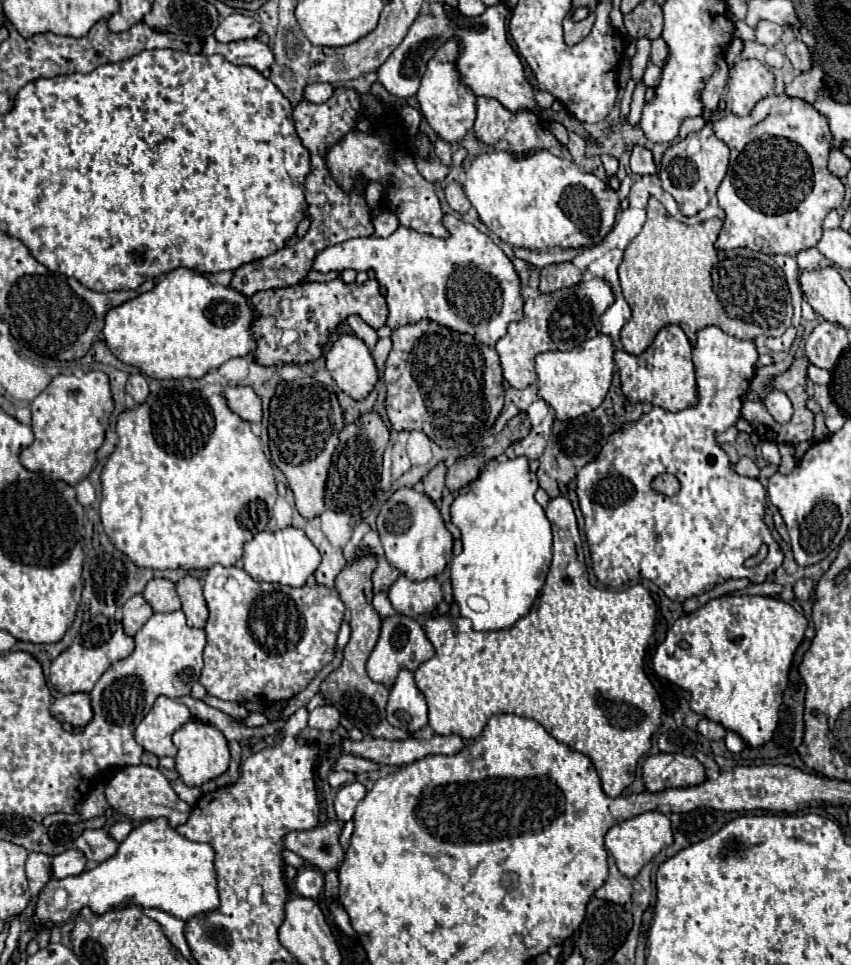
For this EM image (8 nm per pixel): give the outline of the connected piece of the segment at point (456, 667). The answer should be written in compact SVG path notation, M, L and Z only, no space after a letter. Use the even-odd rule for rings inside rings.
M554 565L532 611L506 631L478 633L464 617L430 617L424 623L424 631L436 655L418 667L414 683L426 697L428 725L434 733L456 733L470 741L480 737L492 715L514 713L532 717L572 751L590 757L604 793L618 797L622 789L632 783L638 759L650 749L652 735L662 725L662 701L644 673L644 655L656 623L656 603L640 583L624 591L610 591L607 587L590 585L586 577L588 575L570 579L562 565ZM606 703L626 703L616 705L616 723L608 719Z

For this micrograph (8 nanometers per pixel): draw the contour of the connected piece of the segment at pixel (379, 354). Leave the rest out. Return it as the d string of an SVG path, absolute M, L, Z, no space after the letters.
M382 337L382 339L378 339L378 343L376 343L374 351L372 351L374 361L376 361L376 367L378 367L380 373L382 373L382 369L384 369L384 361L386 361L386 357L388 357L388 353L390 353L390 347L392 347L390 337Z

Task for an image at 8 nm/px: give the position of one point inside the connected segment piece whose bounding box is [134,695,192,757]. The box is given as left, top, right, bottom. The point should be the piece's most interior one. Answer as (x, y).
(155, 732)

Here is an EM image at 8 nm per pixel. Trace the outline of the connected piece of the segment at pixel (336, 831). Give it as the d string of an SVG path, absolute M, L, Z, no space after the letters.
M328 823L310 831L294 831L286 835L286 849L300 855L304 861L326 873L340 869L344 863L344 847L340 845L340 825Z

